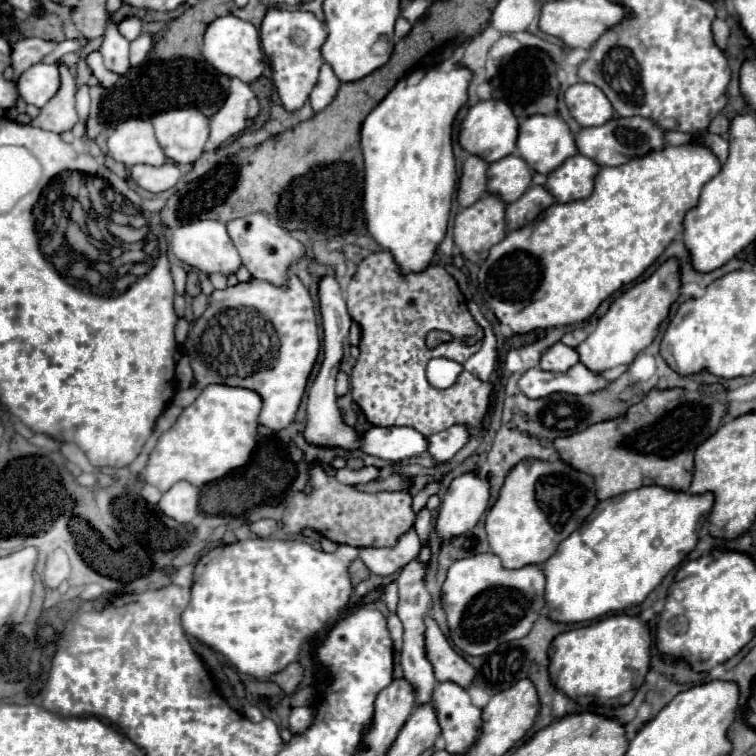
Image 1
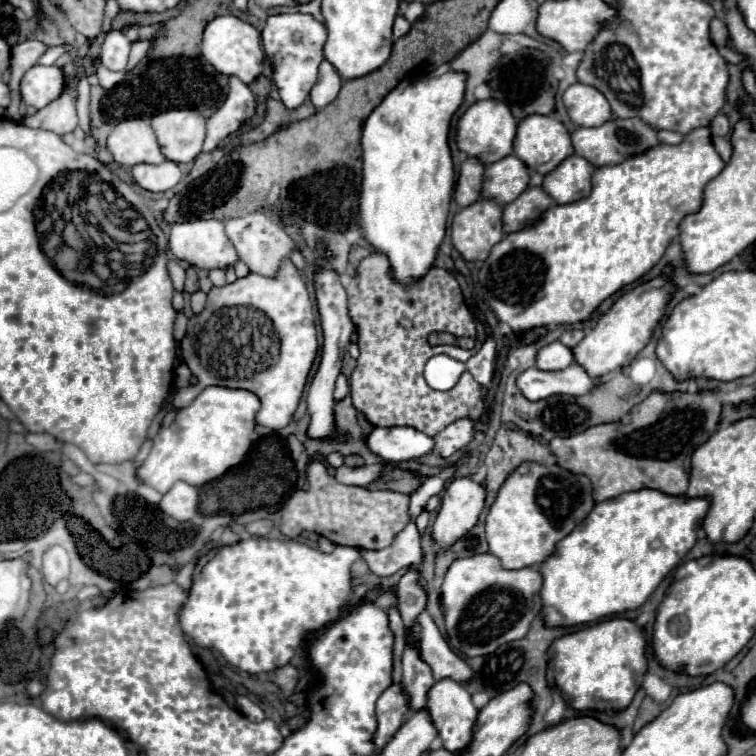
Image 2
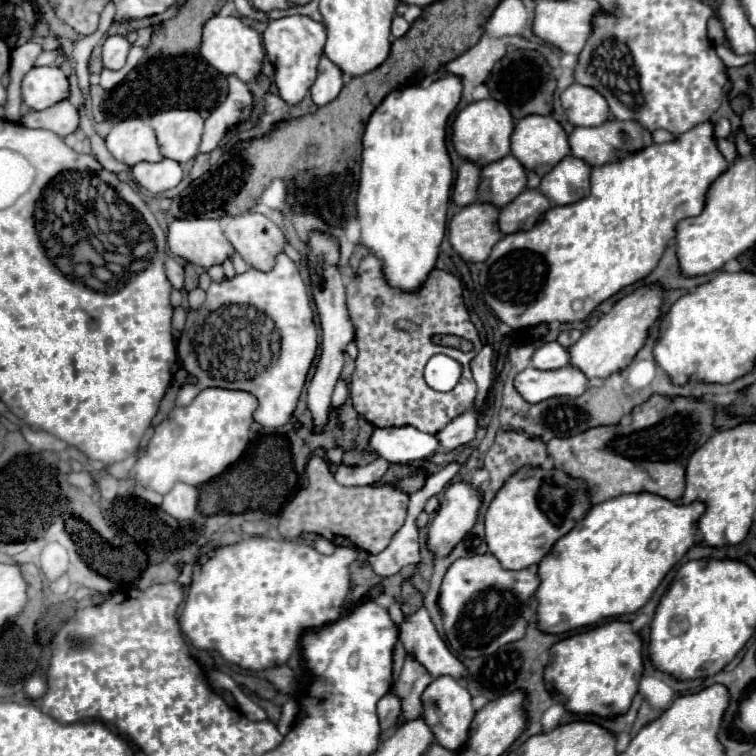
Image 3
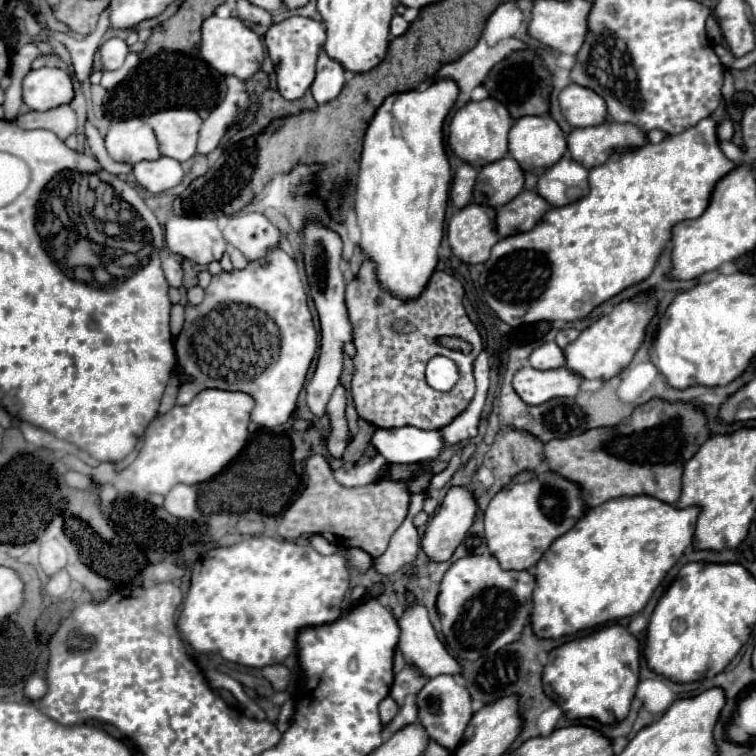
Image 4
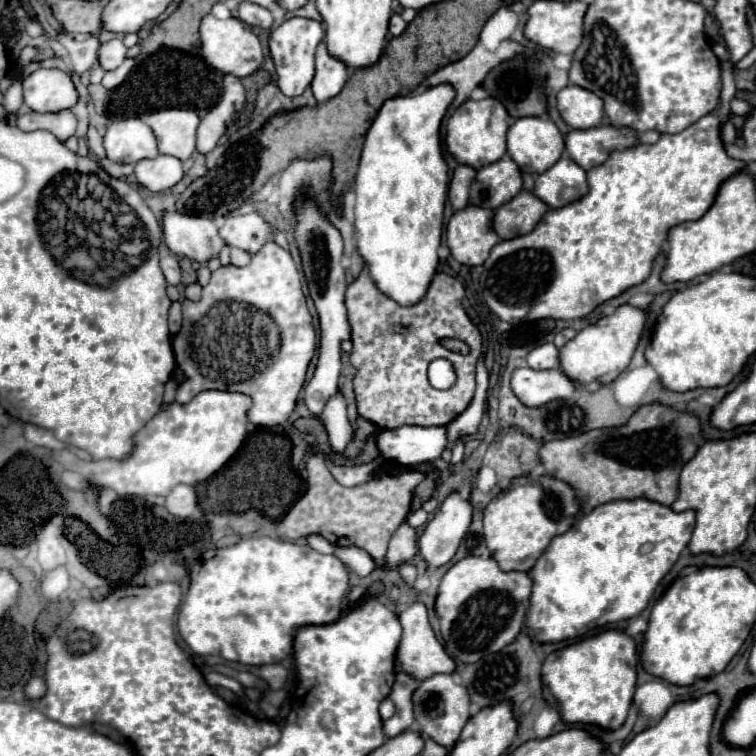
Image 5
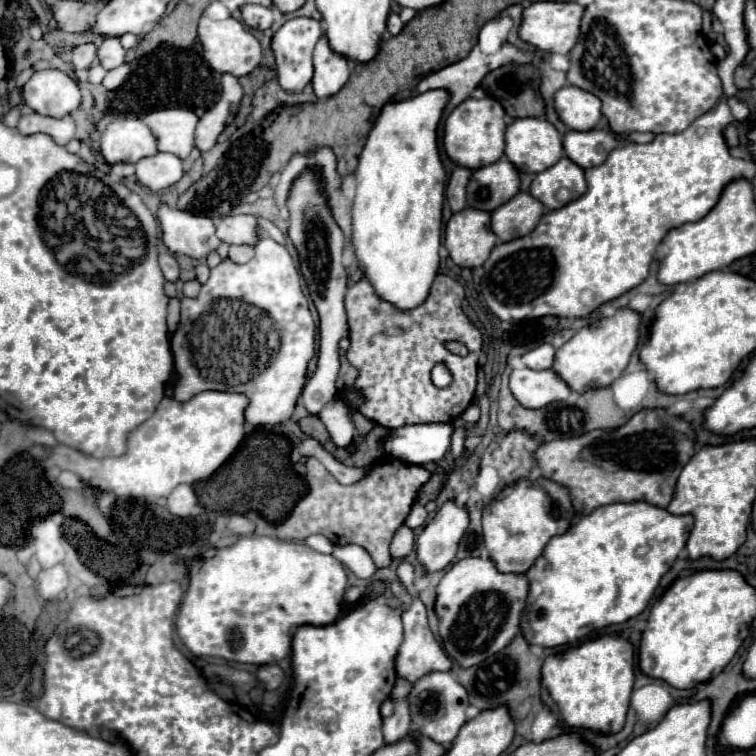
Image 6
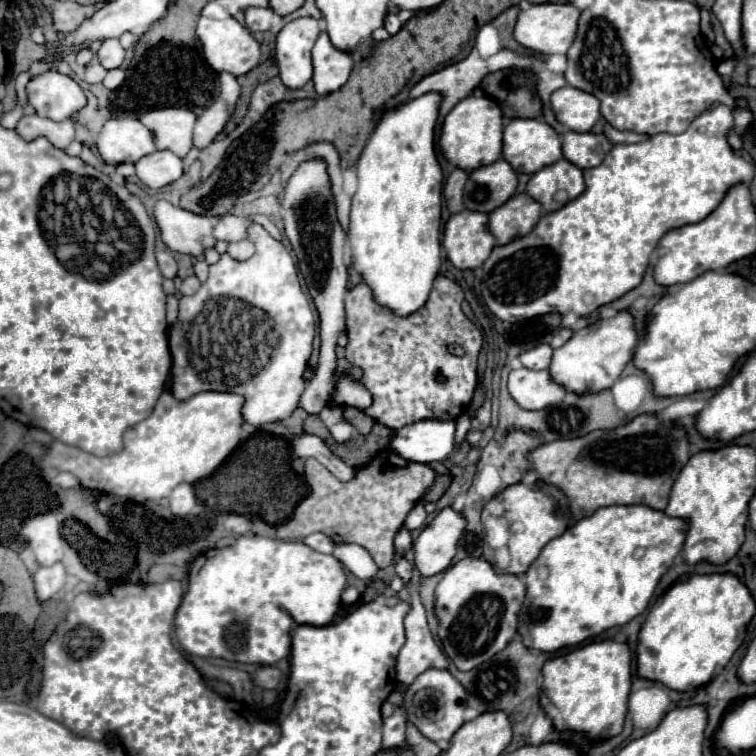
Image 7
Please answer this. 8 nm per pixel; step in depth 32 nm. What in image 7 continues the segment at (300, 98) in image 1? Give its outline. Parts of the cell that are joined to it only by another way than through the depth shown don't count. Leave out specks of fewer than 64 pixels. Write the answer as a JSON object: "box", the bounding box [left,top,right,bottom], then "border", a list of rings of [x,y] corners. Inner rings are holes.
{"box":[276,18,320,88],"border":[[[296,18],[276,38],[276,62],[280,78],[288,88],[302,88],[312,78],[312,44],[320,34],[318,20]]]}

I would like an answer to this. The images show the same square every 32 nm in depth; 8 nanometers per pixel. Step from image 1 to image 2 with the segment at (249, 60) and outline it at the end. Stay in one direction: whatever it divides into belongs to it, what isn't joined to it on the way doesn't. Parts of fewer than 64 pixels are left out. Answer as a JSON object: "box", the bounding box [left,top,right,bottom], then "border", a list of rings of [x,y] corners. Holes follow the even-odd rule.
{"box":[202,16,264,84],"border":[[[216,16],[210,20],[204,28],[204,40],[202,40],[202,56],[222,74],[226,76],[238,76],[242,82],[250,84],[254,78],[262,72],[264,62],[264,50],[260,42],[260,32],[246,24],[244,20],[236,16]]]}

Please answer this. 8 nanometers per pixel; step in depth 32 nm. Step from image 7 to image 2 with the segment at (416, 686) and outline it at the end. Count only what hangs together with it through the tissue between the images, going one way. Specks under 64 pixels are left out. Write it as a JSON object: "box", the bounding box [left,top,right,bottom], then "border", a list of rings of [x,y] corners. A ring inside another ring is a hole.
{"box":[424,678,476,754],"border":[[[442,678],[442,680],[436,680],[434,686],[428,690],[426,694],[426,706],[424,706],[426,712],[430,712],[430,718],[432,718],[432,724],[434,728],[438,730],[438,738],[442,740],[444,748],[448,752],[456,752],[460,754],[466,746],[468,746],[468,740],[472,740],[472,728],[476,724],[476,708],[470,700],[470,694],[466,688],[462,688],[456,680],[452,678]]]}

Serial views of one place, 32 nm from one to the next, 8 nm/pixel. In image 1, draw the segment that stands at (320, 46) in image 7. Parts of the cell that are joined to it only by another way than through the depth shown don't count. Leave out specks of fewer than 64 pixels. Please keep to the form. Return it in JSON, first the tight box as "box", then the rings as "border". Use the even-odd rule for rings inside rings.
{"box":[310,62,340,112],"border":[[[324,62],[322,68],[320,68],[318,82],[316,82],[316,86],[314,86],[312,94],[310,94],[310,104],[312,104],[314,112],[324,110],[324,108],[334,100],[338,88],[340,88],[340,80],[338,80],[338,76],[336,76],[334,70],[330,68],[330,64]]]}

